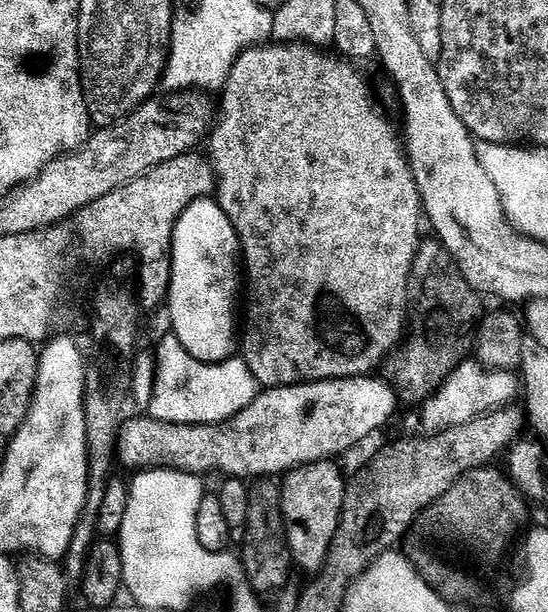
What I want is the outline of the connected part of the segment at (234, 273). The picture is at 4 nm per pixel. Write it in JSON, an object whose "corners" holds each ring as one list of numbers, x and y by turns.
{"corners":[[213,197,198,198,180,216,180,220,174,229,174,241,170,243,170,296,168,307,170,306,170,326,169,329,180,340,184,347,198,362,224,362,228,358,235,357,236,354,236,322,234,326,234,301,240,298,240,243,236,228,232,228,232,220,224,216,224,212,219,208,217,201]]}

